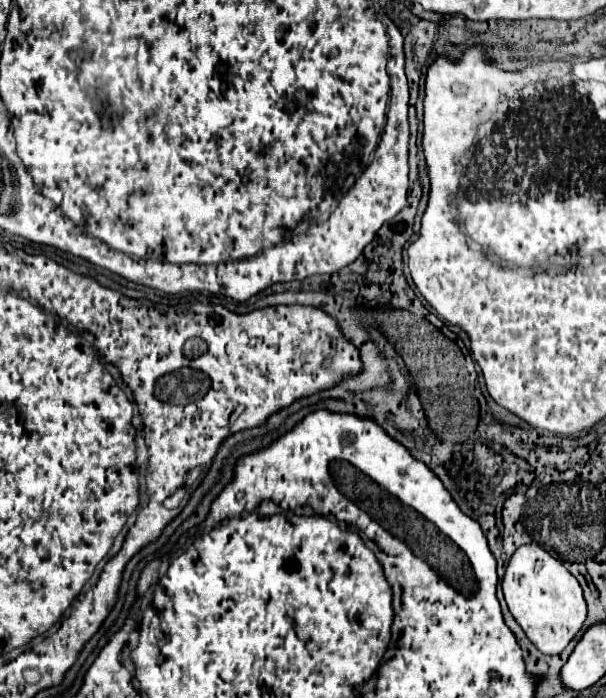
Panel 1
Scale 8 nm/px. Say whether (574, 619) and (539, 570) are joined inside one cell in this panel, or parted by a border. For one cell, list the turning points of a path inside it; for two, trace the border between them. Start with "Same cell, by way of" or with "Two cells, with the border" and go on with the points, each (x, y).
Same cell, by way of (560, 592)

